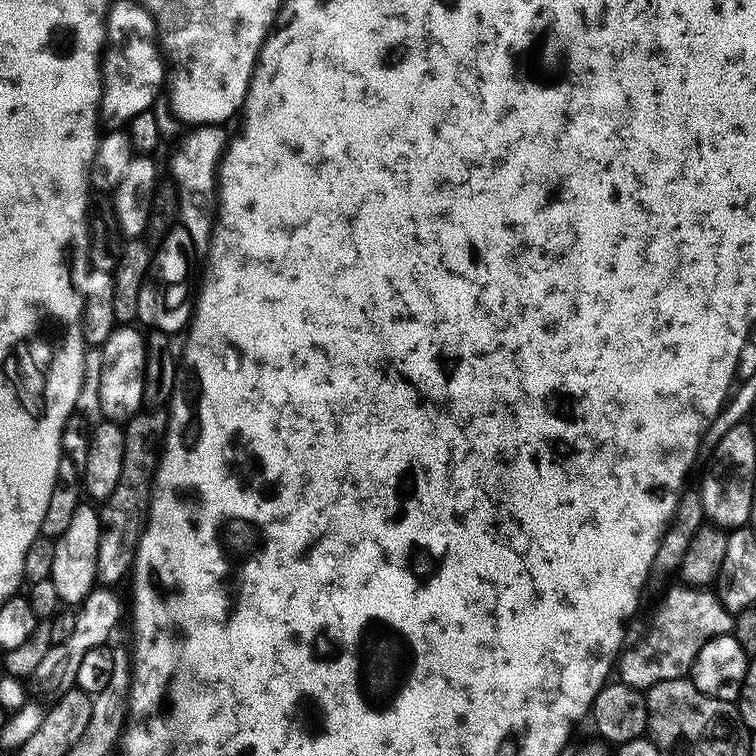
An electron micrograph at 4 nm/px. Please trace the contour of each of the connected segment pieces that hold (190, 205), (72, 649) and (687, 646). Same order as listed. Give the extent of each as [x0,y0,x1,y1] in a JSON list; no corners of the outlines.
[[170,124,230,250],[35,586,126,698],[614,582,733,690]]

